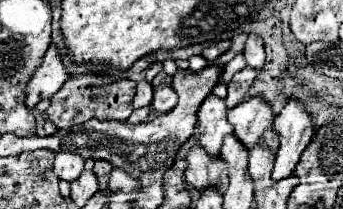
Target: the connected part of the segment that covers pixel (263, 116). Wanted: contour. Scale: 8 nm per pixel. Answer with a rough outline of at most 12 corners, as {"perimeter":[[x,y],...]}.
{"perimeter":[[257,94],[227,112],[237,138],[277,150],[271,104]]}

